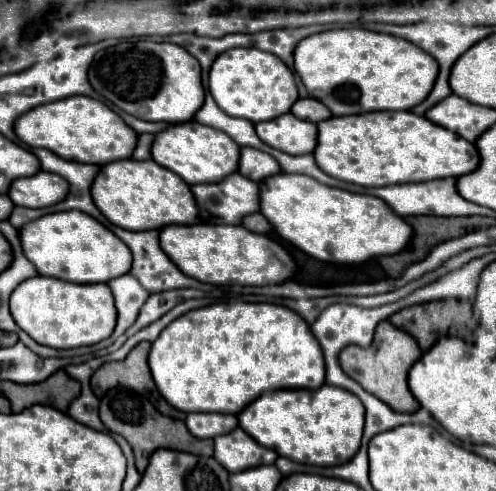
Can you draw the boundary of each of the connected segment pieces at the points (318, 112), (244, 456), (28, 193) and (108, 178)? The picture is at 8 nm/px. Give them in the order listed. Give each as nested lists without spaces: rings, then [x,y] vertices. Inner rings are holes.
[[[298,99],[292,107],[292,113],[298,117],[298,119],[306,119],[306,121],[312,121],[312,123],[318,123],[318,121],[324,121],[328,117],[332,117],[332,113],[322,105],[318,103],[316,99]]]
[[[236,427],[230,435],[214,437],[214,459],[218,459],[230,473],[238,473],[258,465],[270,465],[276,461],[276,453],[262,447],[246,431]]]
[[[38,171],[36,175],[14,179],[8,197],[12,199],[14,205],[38,209],[62,201],[66,193],[68,193],[66,179],[48,171]]]
[[[152,159],[112,161],[102,165],[92,183],[92,199],[100,213],[112,223],[128,231],[162,229],[166,225],[192,225],[198,223],[198,207],[194,195],[178,175],[162,169]]]

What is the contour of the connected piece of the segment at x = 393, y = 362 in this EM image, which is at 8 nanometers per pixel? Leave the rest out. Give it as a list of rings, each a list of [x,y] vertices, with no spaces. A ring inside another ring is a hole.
[[[382,321],[376,327],[376,335],[372,345],[368,347],[358,347],[358,345],[348,345],[340,353],[340,367],[348,377],[358,381],[368,393],[376,395],[396,411],[416,411],[420,403],[414,399],[414,395],[408,389],[408,371],[410,367],[418,361],[422,355],[416,339],[408,335],[406,331],[394,327],[390,321]]]

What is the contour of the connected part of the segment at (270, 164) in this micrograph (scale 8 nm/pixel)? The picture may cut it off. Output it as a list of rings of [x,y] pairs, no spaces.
[[[242,147],[238,171],[240,171],[240,175],[244,175],[252,181],[260,181],[264,177],[280,173],[280,167],[278,167],[276,159],[270,157],[268,153],[252,149],[252,147]]]

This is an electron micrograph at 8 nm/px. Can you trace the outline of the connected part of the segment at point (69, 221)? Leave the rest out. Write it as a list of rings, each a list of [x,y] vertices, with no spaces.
[[[60,211],[26,223],[20,231],[26,259],[40,275],[72,283],[108,283],[130,271],[130,249],[102,223],[82,211]]]

